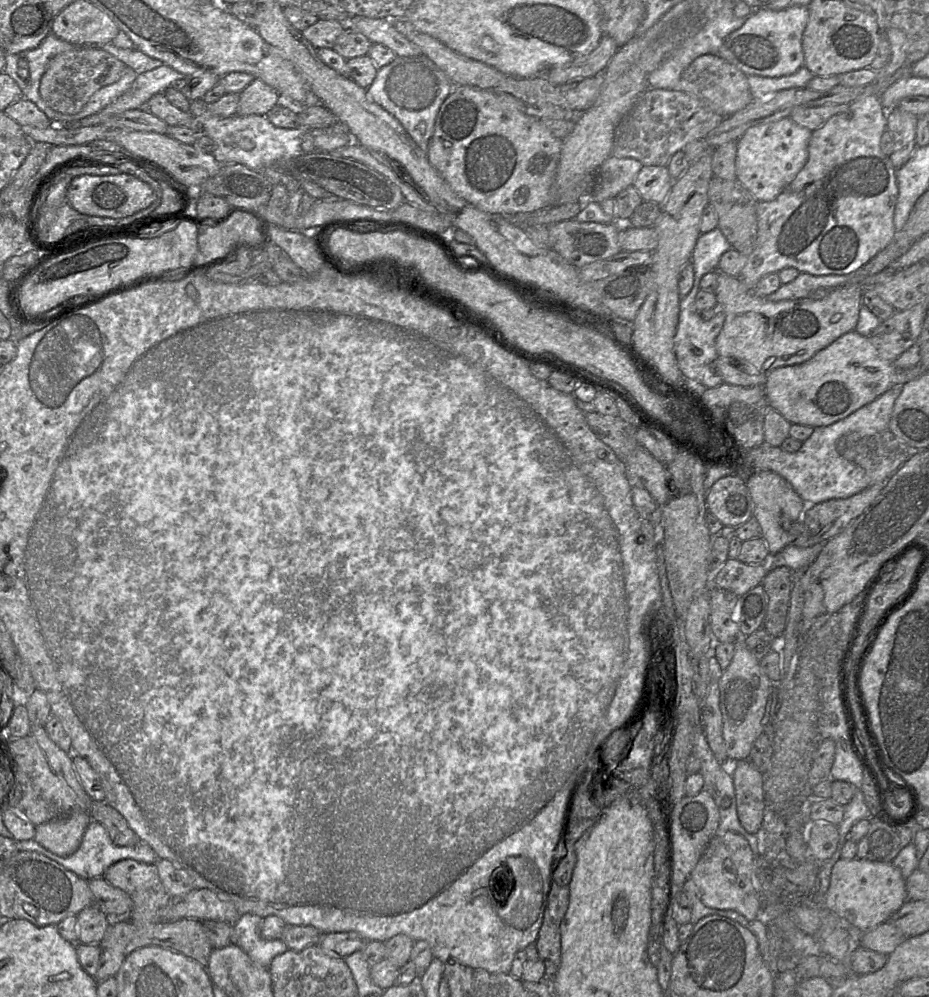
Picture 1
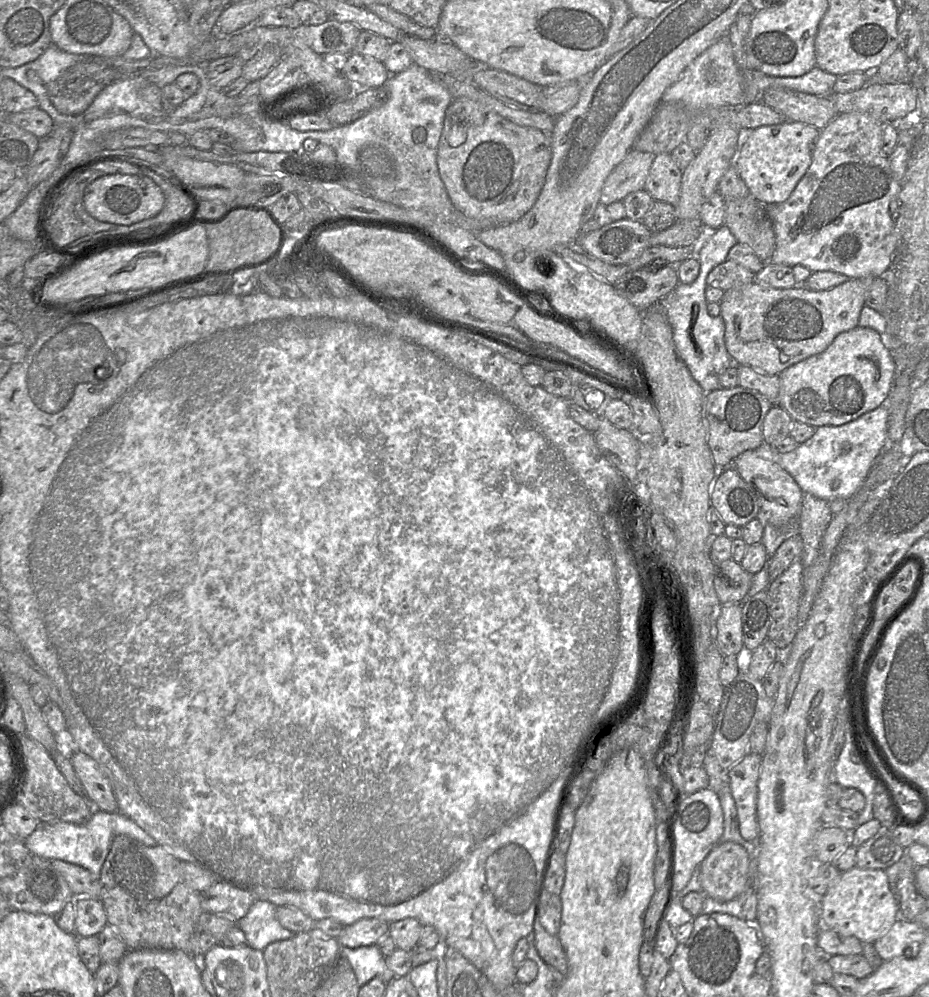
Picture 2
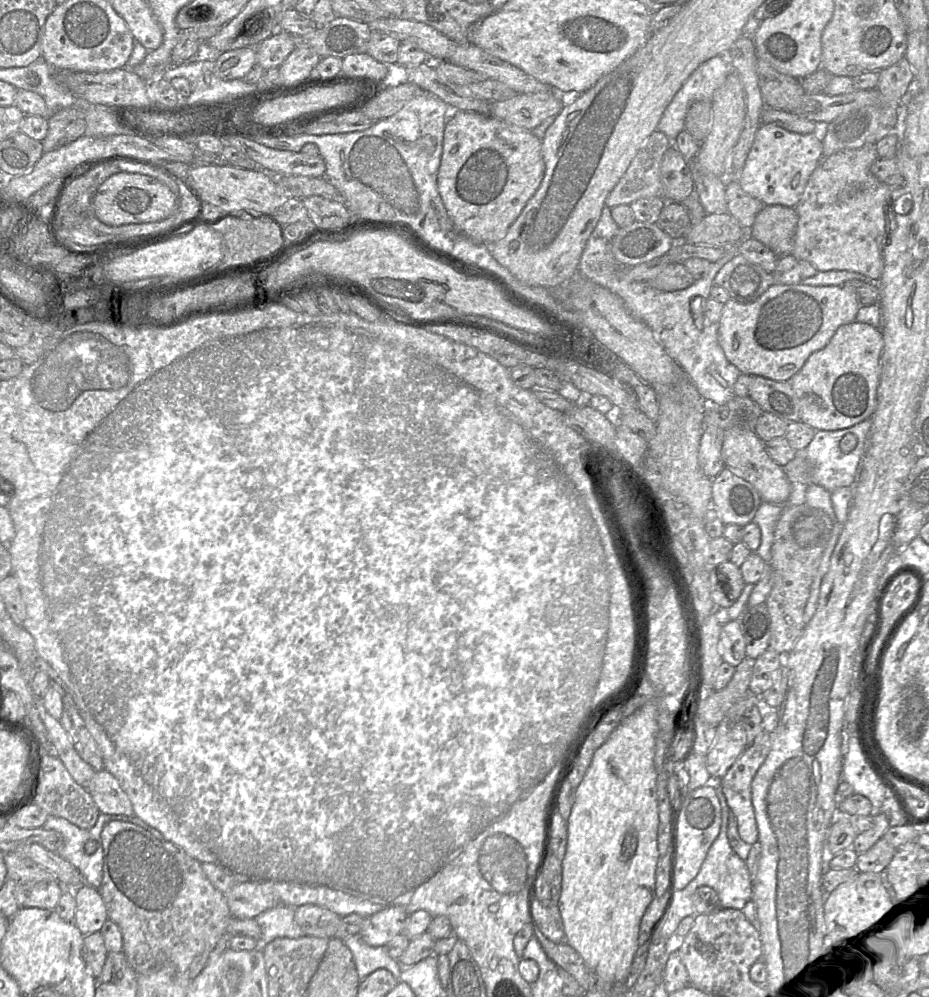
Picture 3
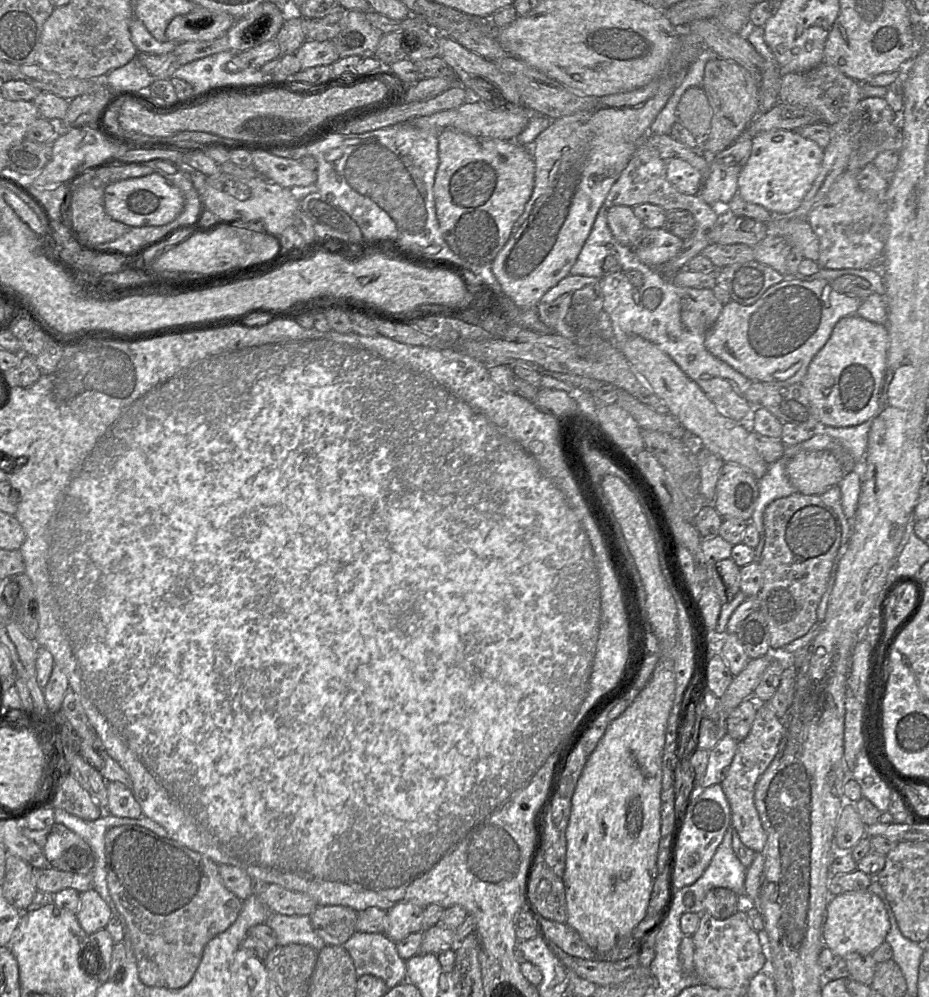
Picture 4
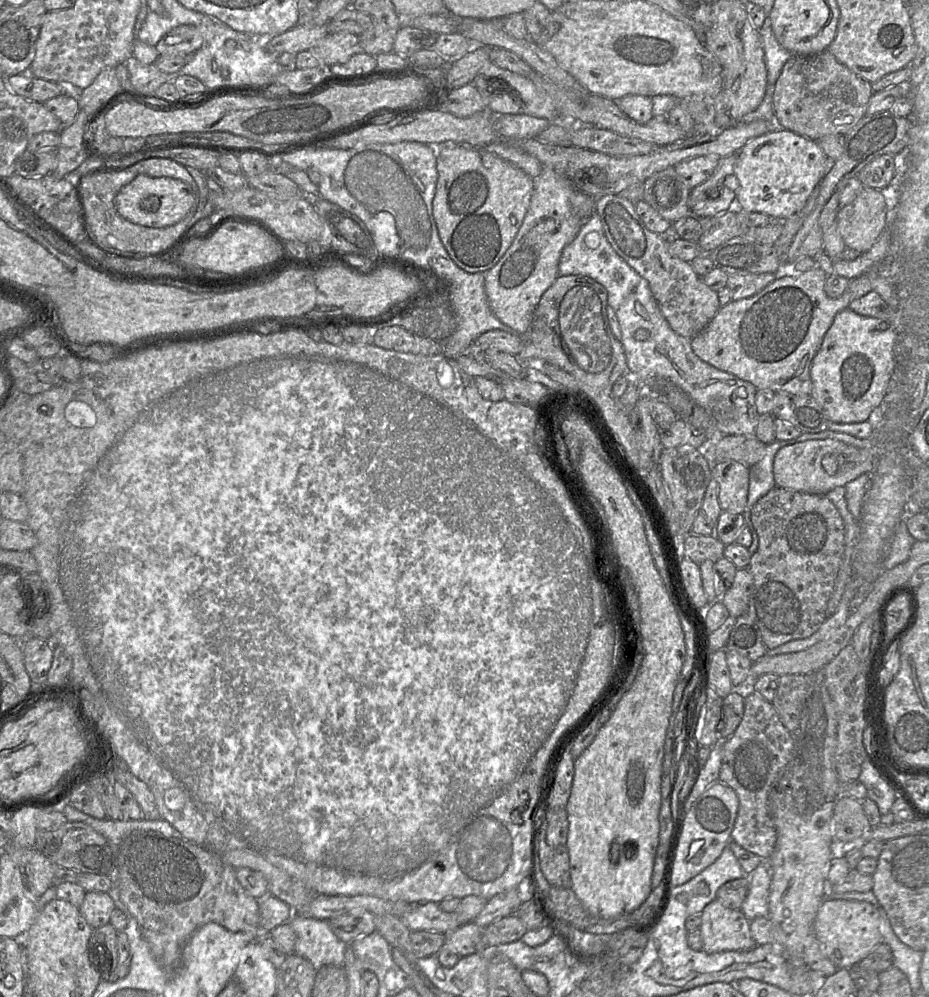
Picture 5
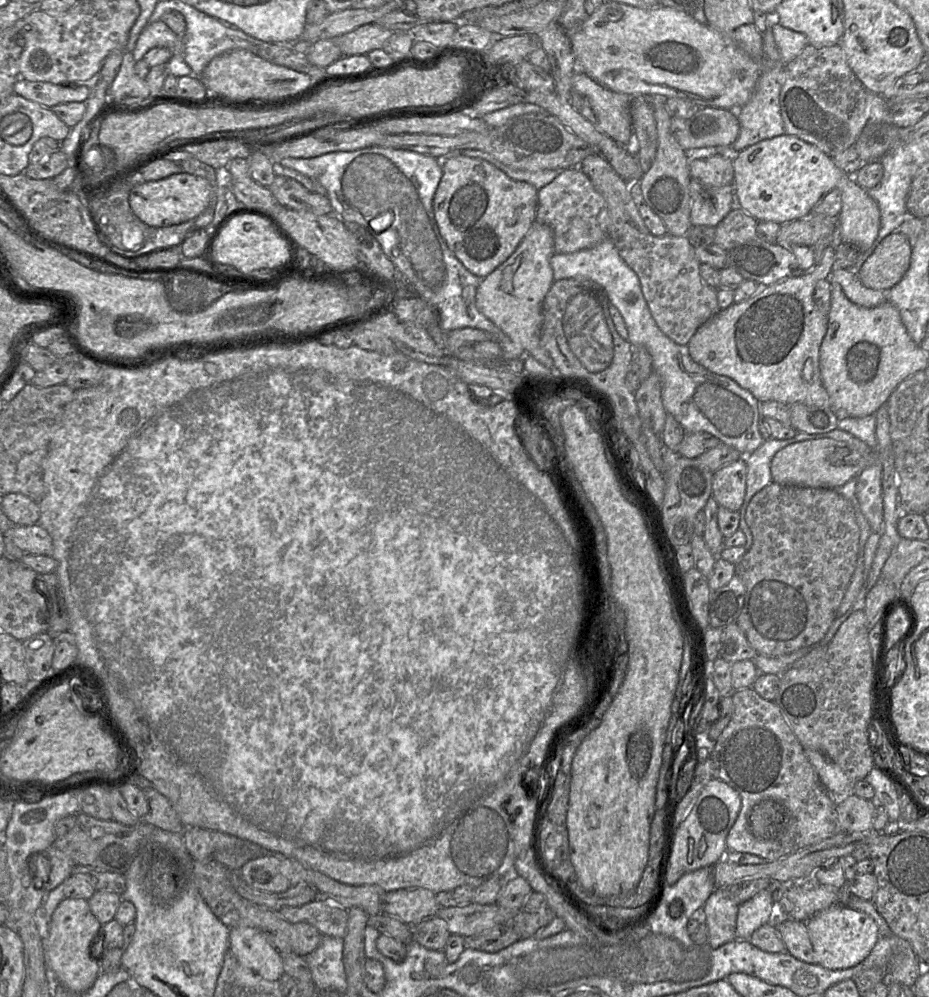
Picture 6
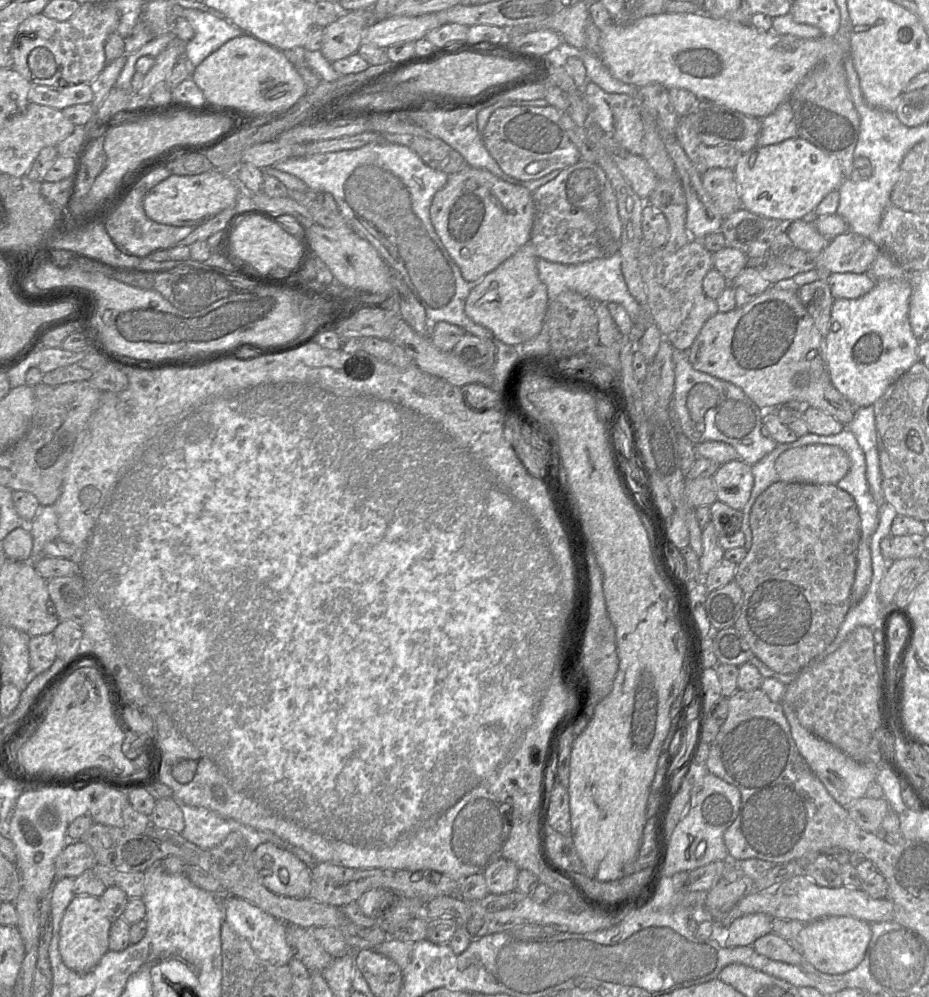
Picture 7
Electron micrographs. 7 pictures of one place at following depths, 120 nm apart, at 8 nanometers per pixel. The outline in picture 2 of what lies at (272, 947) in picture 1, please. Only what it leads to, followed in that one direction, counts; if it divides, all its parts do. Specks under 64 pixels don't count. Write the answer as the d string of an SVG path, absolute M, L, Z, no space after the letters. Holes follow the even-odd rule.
M256 900L248 913L236 922L245 934L248 946L262 951L272 942L287 940L295 935L280 925L276 911L275 904Z

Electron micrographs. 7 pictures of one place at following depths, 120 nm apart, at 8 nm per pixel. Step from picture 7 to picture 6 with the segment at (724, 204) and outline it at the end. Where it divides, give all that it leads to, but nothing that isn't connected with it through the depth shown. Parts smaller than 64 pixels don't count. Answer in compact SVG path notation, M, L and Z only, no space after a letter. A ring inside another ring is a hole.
M724 155L691 158L689 170L691 178L707 185L722 187L734 182L733 159Z

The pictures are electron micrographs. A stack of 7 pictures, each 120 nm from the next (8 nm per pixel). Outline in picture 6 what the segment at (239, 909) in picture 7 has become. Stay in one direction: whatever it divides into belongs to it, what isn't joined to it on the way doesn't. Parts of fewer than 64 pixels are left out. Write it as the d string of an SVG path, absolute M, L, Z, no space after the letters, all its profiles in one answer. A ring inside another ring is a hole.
M230 928L229 951L243 966L268 981L280 981L284 973L281 953L256 928Z

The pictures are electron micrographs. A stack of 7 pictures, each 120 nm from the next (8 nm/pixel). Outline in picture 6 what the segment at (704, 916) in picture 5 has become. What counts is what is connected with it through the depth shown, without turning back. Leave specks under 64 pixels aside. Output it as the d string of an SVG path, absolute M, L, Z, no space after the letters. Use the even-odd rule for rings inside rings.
M717 887L709 896L704 905L705 923L709 930L708 944L717 948L737 939L736 922L739 903L733 899L728 888Z

